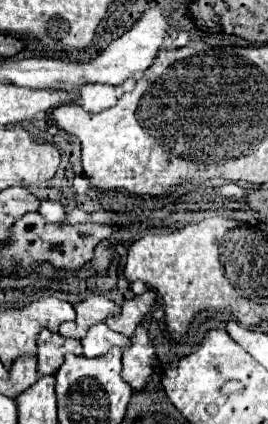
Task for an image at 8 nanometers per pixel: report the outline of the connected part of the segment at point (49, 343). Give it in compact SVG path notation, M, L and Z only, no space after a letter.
M44 330L38 340L38 374L40 376L56 374L68 352L82 356L82 344L78 340L62 338L60 334Z

